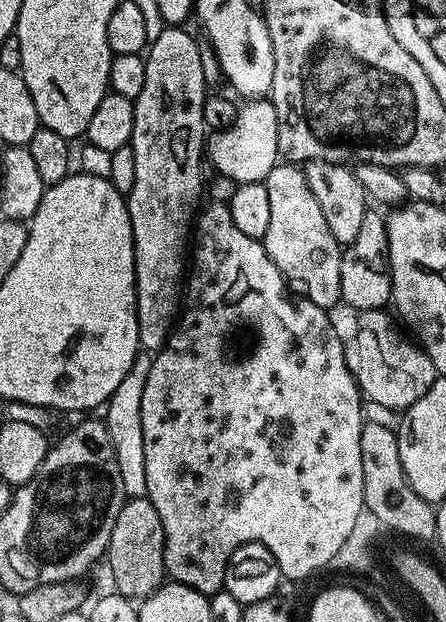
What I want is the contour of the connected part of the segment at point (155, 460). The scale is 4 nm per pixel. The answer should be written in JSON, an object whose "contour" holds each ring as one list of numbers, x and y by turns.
{"contour":[[209,201,200,208,199,214,195,219,195,238,192,240,191,247,191,270,187,275,187,307,190,307,190,311,187,312,188,310,186,310,180,316,175,330,170,335,168,341,165,342,165,346,153,355,153,364,147,373,147,385,143,389,143,445,145,446,145,456,147,457,147,489,145,490,145,495,151,501,151,505,155,505,156,511,159,512,159,521,163,521,165,569,168,578,172,582,190,586,191,589,198,590,199,593,211,597,214,593,224,588,225,570,229,564,229,558,235,553,235,549,239,549,239,545,262,543,263,545,267,545,267,549,271,549,271,553,279,565,282,576,294,581,300,581,300,579,307,578,308,575,315,574,319,569,327,568,331,557,338,552,347,537,350,536,351,529,354,528,355,517,358,516,359,511,365,506,365,498,363,497,363,457,359,457,359,437,361,436,361,428,363,426,363,418,361,419,363,395,358,390,357,382,348,369,347,361,345,360,345,343,343,339,337,336,337,331,333,328,332,321,325,316,328,315,326,308,316,307,315,304,308,301,292,303,289,300,289,295,285,292,287,280,282,275,281,270,271,261,271,257,267,257,264,242,247,237,247,233,242,233,231,221,231,213,226,204]]}

